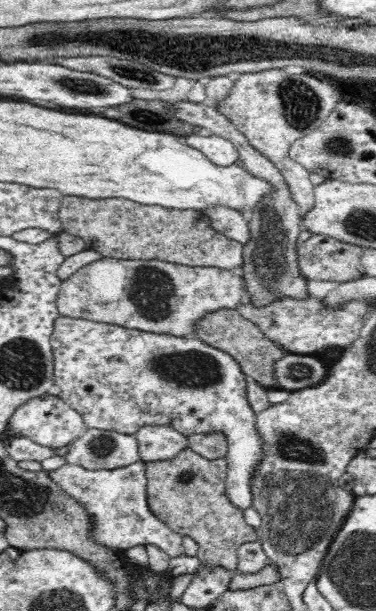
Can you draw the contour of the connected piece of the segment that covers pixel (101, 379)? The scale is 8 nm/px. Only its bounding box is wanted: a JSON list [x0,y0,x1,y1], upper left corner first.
[50,315,265,508]

